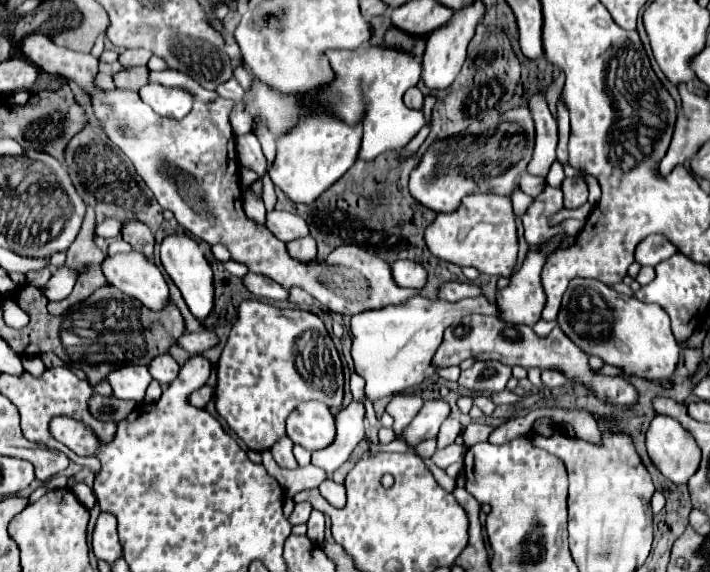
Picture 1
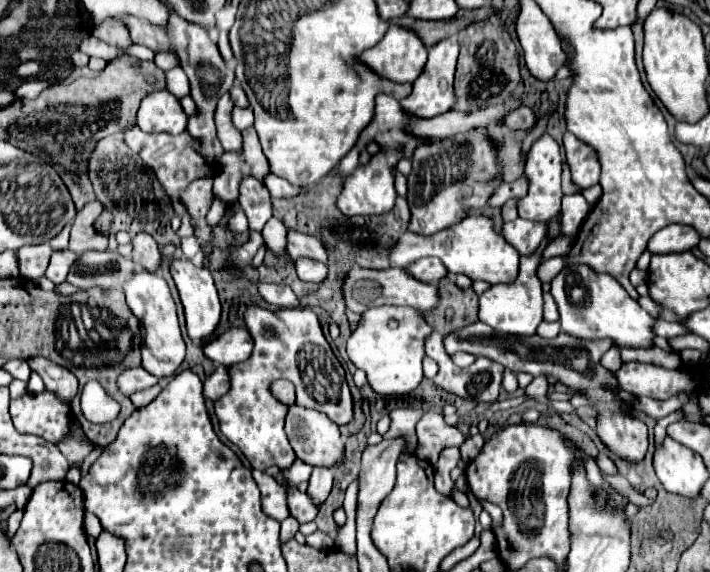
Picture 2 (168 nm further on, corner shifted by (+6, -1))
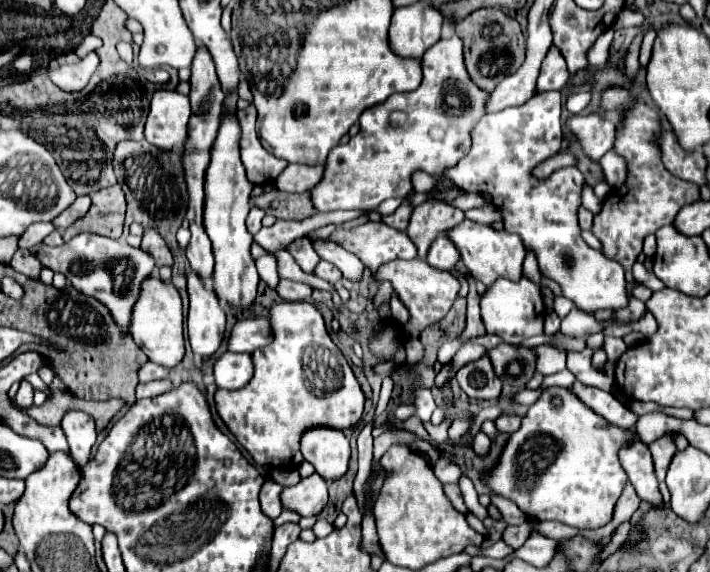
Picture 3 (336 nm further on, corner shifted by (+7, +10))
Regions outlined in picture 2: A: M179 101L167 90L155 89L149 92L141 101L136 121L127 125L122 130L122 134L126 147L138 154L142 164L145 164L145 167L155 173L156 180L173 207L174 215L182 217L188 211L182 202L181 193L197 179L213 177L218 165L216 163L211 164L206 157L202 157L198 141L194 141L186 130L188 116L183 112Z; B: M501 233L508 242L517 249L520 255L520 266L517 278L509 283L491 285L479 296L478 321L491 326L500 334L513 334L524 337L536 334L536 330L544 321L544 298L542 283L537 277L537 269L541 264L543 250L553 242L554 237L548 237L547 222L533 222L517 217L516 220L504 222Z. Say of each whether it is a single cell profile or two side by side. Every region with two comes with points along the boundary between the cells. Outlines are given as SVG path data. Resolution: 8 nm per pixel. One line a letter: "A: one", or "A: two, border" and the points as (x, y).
A: two, border (136, 120), (136, 124), (146, 132), (168, 132), (175, 134), (185, 130)
B: two, border (546, 236), (539, 241), (531, 253), (520, 255)

